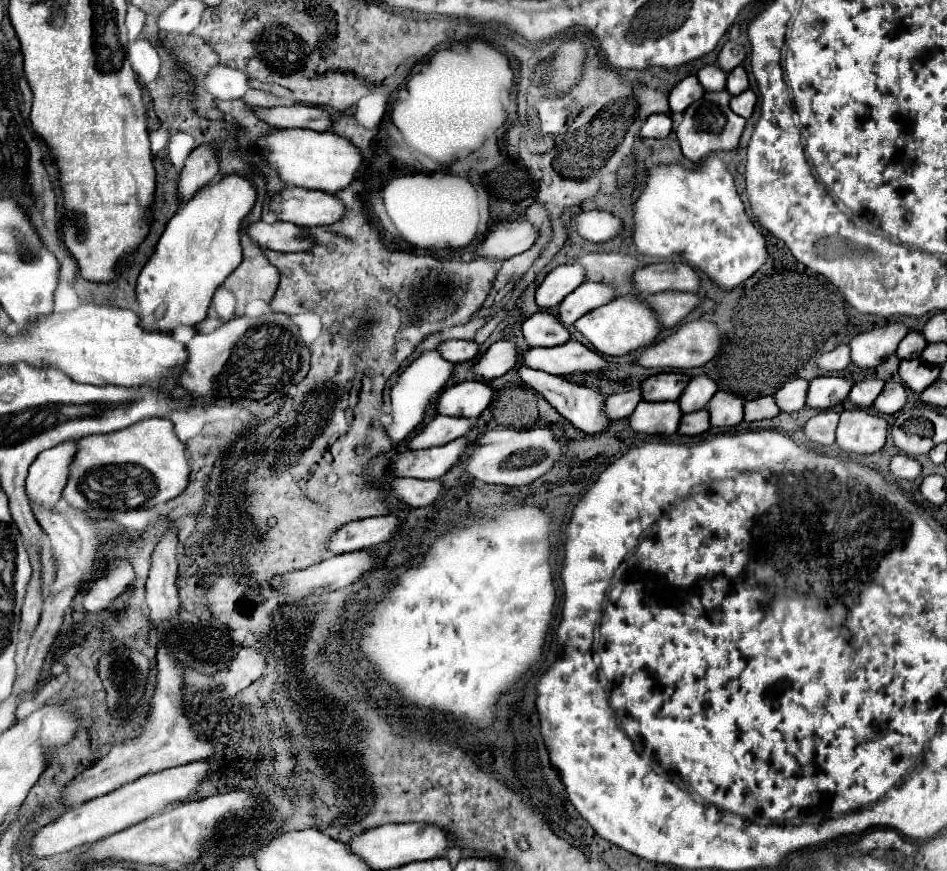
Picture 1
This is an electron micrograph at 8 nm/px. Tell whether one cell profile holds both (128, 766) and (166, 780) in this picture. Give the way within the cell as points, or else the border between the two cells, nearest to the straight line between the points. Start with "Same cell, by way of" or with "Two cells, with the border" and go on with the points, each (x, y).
Two cells, with the border (65, 809), (73, 808), (100, 796), (105, 796), (146, 774), (183, 766), (193, 761), (206, 760)

